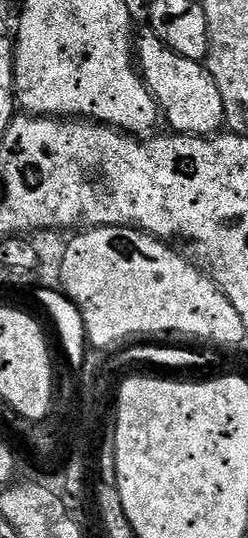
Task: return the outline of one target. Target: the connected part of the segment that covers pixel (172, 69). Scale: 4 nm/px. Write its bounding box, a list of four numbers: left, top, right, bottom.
[133,28,224,136]

